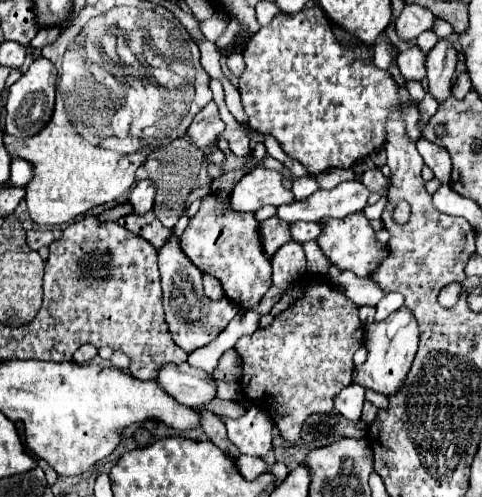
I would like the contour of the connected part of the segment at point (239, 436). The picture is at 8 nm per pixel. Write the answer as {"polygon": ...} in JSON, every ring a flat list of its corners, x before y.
{"polygon":[[252,405,240,419,230,419,230,417,222,417,218,415,218,419,224,423,227,429,227,435,232,443,239,449,241,454,263,457,268,453,268,449,272,447,272,430,273,422,270,415,265,410]]}

